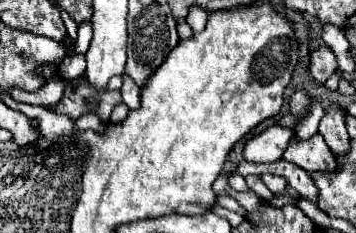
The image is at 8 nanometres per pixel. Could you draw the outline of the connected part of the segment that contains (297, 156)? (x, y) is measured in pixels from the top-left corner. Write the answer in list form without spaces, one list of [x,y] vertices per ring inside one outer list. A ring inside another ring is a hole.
[[[318,133],[308,141],[296,141],[296,137],[292,137],[282,159],[292,161],[294,165],[302,167],[306,173],[316,173],[316,171],[330,173],[338,167],[336,157],[330,153],[326,143],[322,141],[322,135]]]

